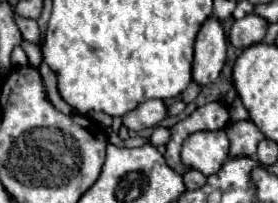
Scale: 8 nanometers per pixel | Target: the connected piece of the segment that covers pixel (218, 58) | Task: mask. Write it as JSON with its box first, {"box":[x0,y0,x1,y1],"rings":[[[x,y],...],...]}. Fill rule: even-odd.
{"box":[193,18,227,86],"rings":[[[209,18],[195,40],[195,58],[193,58],[193,80],[199,86],[207,86],[215,82],[225,64],[227,38],[221,22],[217,18]]]}

